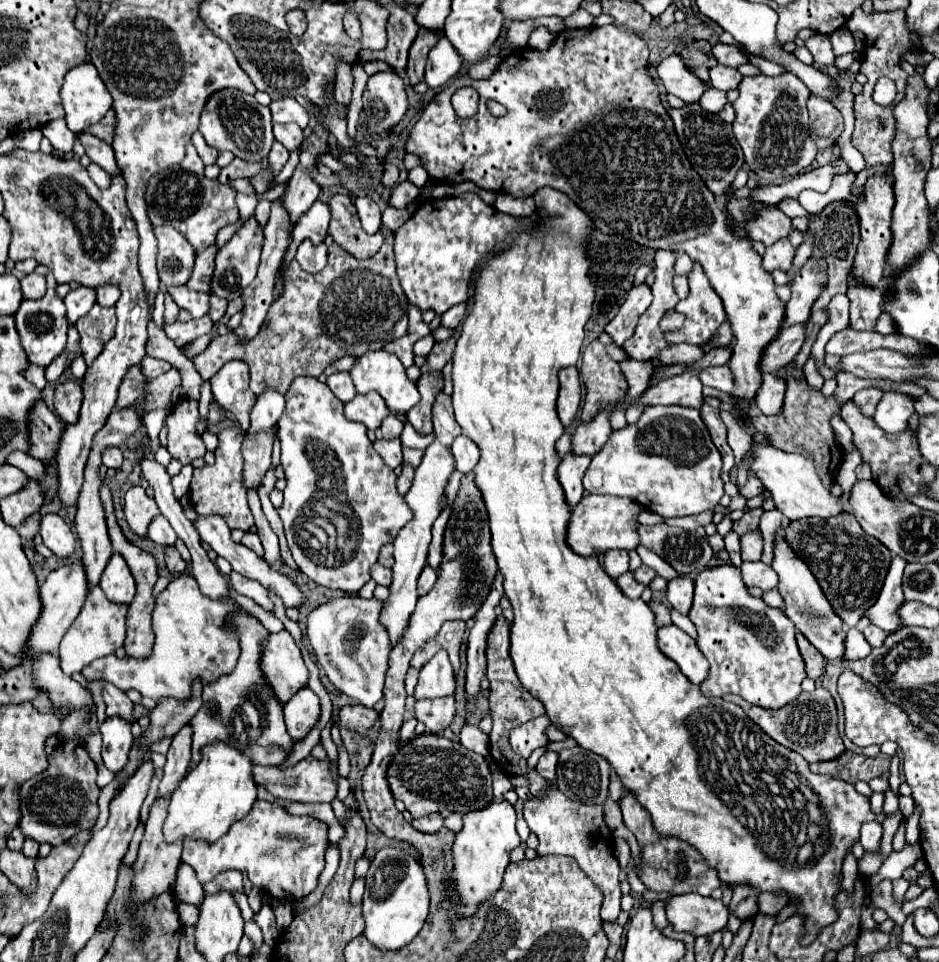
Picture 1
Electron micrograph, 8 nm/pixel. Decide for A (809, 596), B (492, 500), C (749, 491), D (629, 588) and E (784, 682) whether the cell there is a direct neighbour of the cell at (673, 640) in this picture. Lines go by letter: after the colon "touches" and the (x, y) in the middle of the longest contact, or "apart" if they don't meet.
A: apart
B: touches (673, 661)
C: apart
D: apart
E: touches (705, 658)

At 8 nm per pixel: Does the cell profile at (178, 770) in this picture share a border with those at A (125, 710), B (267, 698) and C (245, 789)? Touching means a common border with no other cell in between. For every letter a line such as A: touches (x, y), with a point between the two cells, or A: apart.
A: apart
B: touches (190, 744)
C: touches (179, 783)

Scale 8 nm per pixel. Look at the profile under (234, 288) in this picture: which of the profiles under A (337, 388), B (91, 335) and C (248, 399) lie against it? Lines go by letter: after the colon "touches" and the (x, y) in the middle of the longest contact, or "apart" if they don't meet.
A: apart
B: apart
C: apart

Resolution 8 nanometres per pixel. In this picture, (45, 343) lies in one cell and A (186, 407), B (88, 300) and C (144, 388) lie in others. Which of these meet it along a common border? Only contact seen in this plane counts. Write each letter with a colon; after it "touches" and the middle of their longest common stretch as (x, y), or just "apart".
A: apart
B: touches (66, 311)
C: apart

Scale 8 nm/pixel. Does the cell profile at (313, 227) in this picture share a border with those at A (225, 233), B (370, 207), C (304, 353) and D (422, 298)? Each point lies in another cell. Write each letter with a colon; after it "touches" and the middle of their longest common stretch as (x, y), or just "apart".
A: apart
B: apart
C: touches (287, 266)
D: apart

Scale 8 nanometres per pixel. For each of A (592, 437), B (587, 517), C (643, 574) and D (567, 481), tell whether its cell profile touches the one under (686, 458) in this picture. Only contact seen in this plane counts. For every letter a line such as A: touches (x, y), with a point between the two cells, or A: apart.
A: touches (603, 445)
B: touches (619, 496)
C: apart
D: touches (584, 474)

